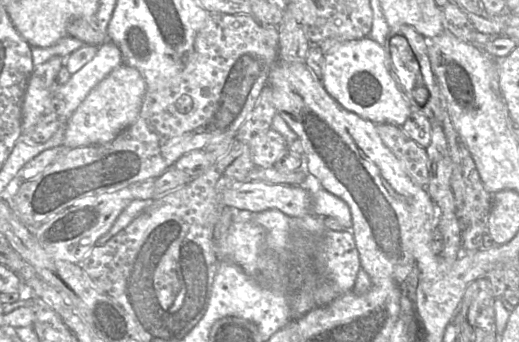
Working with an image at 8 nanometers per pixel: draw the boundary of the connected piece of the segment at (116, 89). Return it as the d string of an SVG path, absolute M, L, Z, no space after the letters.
M120 64L88 93L72 113L65 124L63 146L73 149L113 141L136 121L146 89L146 82L136 68Z

